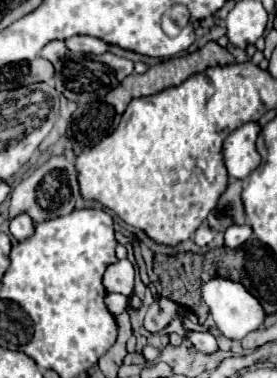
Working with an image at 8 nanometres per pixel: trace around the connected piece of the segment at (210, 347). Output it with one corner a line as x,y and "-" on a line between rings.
189,330
187,332
187,340
201,352
205,354
211,354
217,350
217,340
211,332
195,332
195,330

